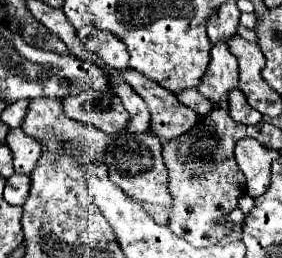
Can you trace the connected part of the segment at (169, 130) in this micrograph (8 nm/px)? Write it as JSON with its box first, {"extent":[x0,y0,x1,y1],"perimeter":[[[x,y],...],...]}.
{"extent":[122,67,200,139],"perimeter":[[[130,67],[122,71],[122,77],[126,79],[128,85],[136,83],[134,91],[146,101],[148,111],[152,115],[150,131],[154,135],[164,137],[164,139],[176,139],[188,133],[196,123],[200,123],[198,113],[180,105],[176,95],[172,95],[158,83],[152,83],[150,79],[142,77],[136,71],[130,71]]]}

